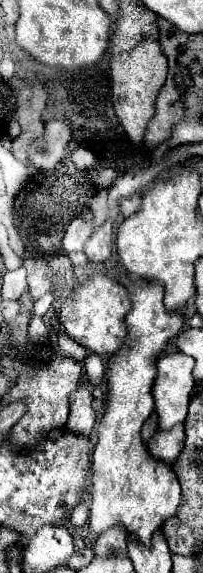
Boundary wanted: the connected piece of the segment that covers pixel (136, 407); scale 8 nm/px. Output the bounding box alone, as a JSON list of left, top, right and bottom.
[89,279,183,547]

